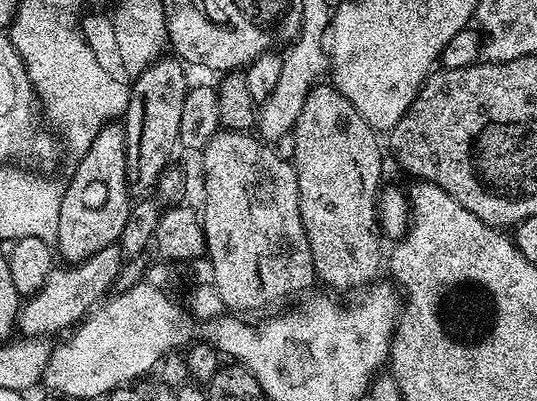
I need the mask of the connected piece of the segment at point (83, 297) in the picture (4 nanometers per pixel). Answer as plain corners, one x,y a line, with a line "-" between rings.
115,245
102,248
102,252
94,252
94,256
90,256
85,262
64,268
68,270
54,268
38,293
31,295
21,305
18,315
19,333
30,338
39,338
52,336
48,334
56,334
59,330
67,331
101,301
100,296
112,284
114,286
117,283
125,265
126,259
119,245

